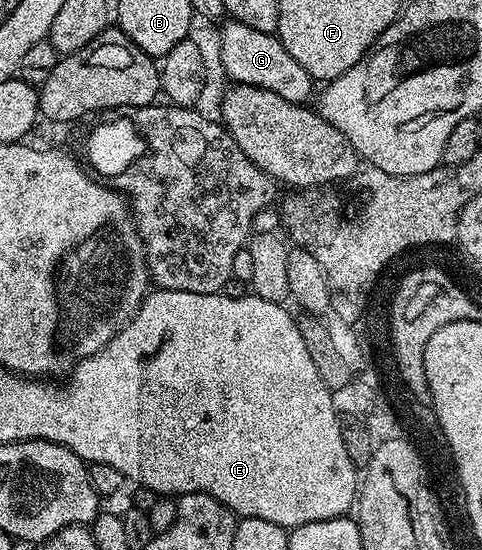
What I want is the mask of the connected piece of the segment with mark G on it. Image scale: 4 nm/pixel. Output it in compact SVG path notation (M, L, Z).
M226 21L220 29L222 36L221 62L226 77L235 84L259 87L285 98L291 103L304 105L311 94L314 79L281 44L278 35L259 32L244 22Z

